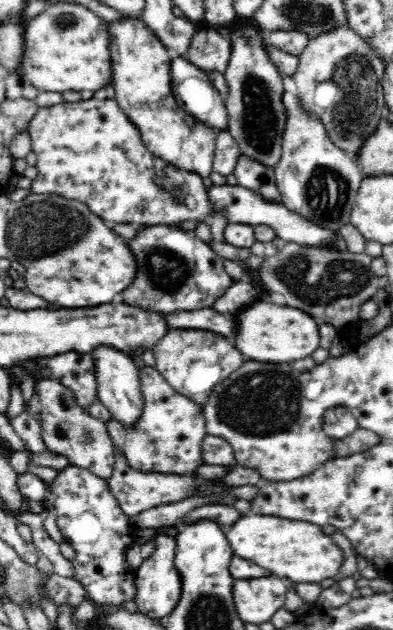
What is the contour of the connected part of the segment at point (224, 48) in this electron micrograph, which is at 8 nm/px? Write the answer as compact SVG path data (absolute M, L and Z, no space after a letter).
M201 27L191 41L187 60L205 73L224 73L231 57L231 41L222 31Z

